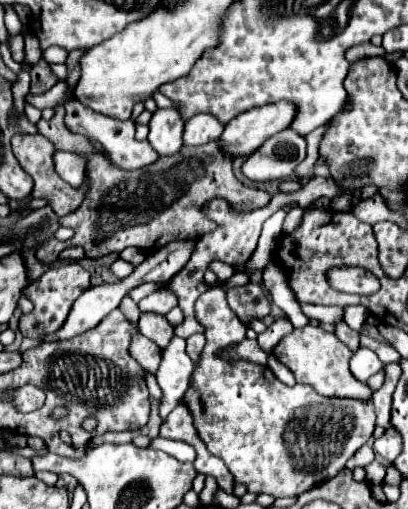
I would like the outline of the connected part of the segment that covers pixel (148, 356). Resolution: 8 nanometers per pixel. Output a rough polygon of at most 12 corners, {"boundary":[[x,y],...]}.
{"boundary":[[135,334],[130,355],[150,373],[160,367],[160,351]]}

